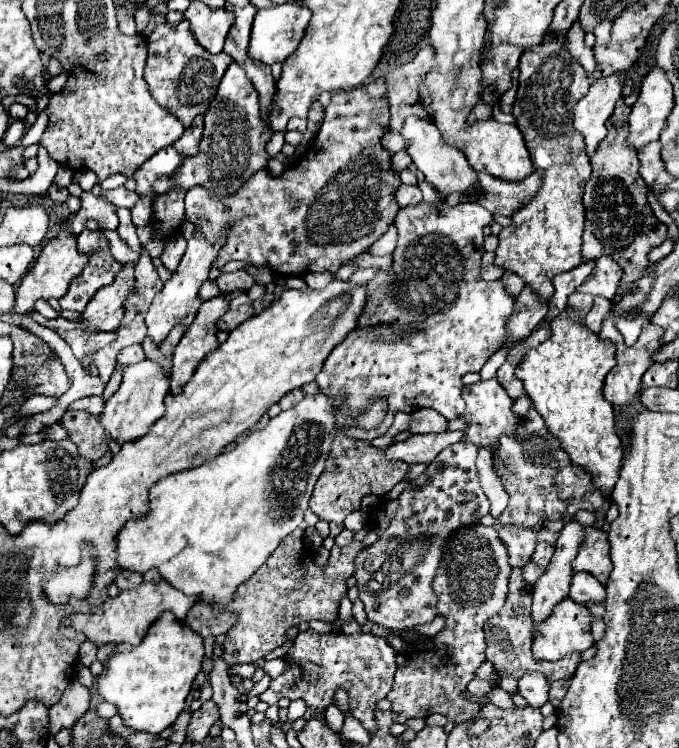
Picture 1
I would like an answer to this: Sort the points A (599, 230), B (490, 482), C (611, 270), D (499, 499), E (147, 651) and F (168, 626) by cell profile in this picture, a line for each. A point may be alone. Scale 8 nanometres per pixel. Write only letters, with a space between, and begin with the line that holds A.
A
B D
C
E F

